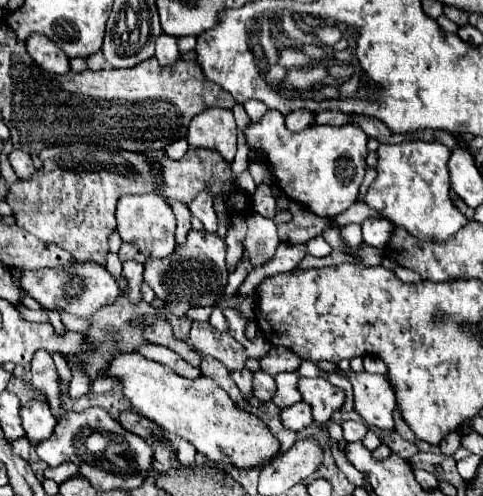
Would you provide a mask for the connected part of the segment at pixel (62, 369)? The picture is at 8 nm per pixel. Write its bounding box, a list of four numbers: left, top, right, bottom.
[50,352,71,386]

